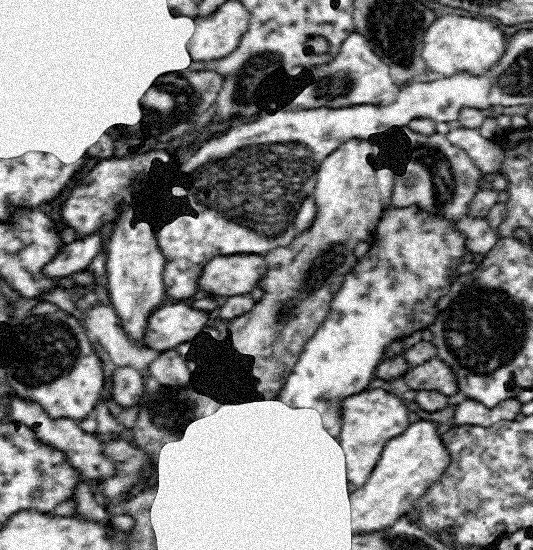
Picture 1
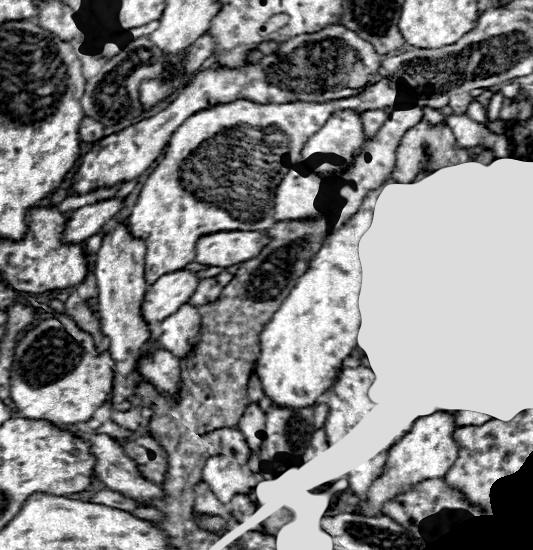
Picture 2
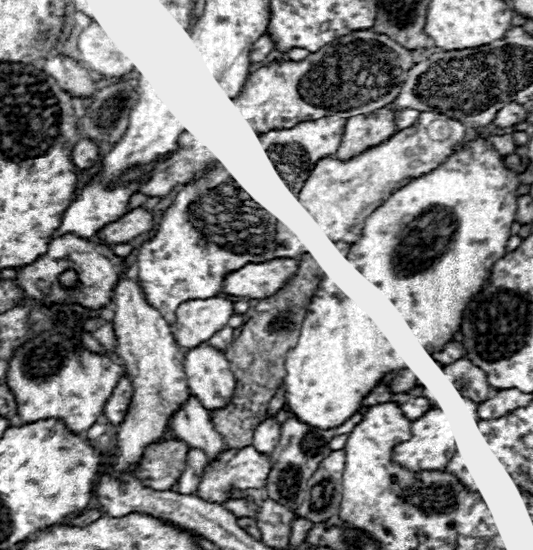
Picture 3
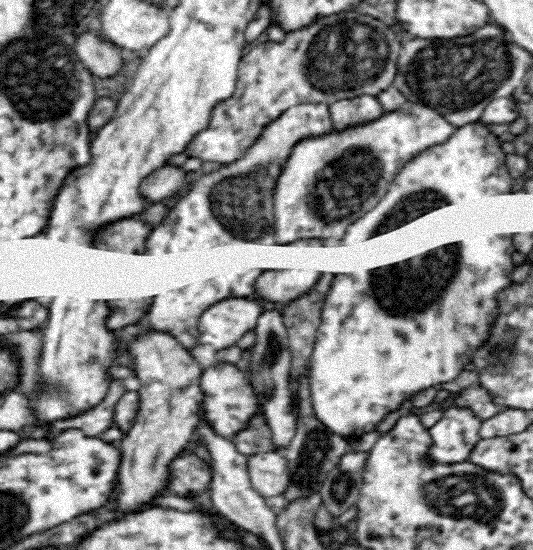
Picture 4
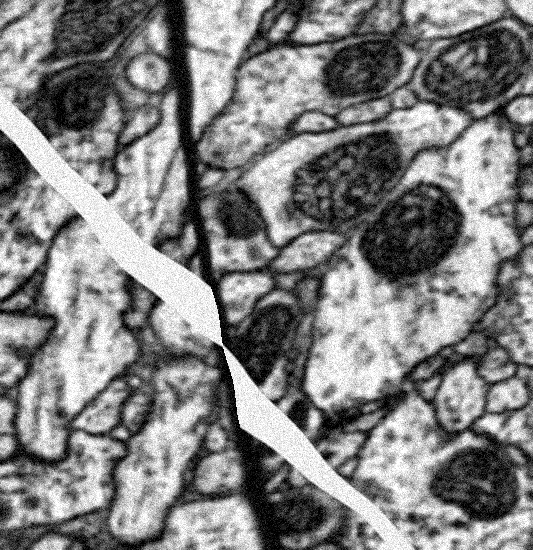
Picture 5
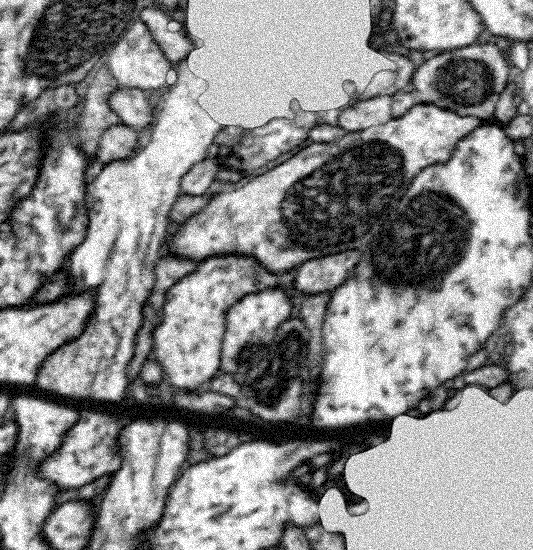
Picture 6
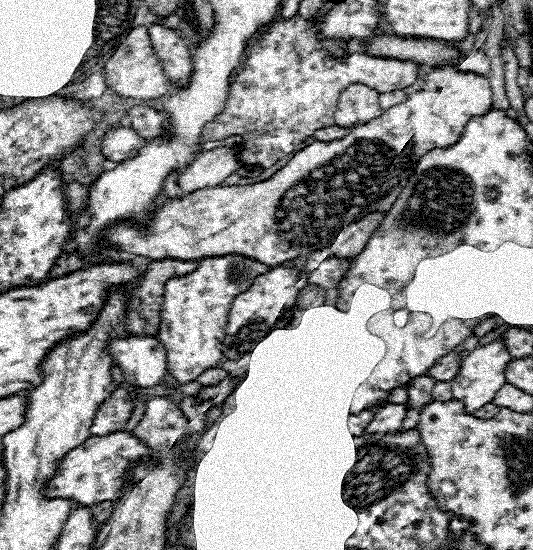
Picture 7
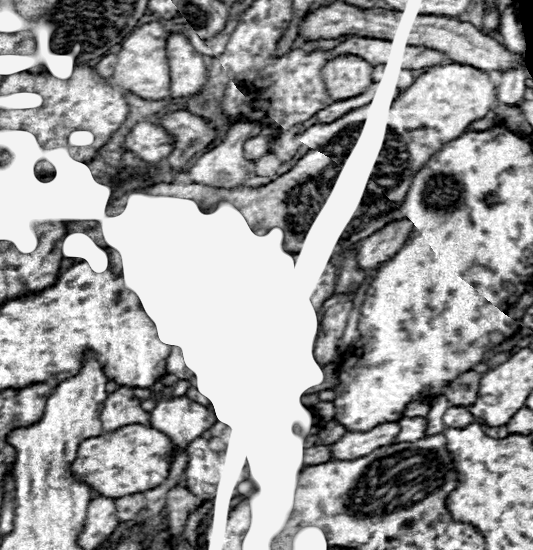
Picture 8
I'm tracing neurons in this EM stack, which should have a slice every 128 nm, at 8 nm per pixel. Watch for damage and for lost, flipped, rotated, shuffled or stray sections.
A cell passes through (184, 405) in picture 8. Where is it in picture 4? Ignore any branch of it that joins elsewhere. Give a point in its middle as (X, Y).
(126, 410)

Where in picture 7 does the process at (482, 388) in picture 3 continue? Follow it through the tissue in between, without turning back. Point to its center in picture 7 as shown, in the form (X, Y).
(521, 373)

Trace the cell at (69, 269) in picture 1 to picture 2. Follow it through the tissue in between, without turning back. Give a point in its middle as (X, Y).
(84, 224)

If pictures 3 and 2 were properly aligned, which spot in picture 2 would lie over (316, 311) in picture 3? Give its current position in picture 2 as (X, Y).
(304, 278)

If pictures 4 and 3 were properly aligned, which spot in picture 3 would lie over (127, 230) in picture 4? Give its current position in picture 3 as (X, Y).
(121, 258)

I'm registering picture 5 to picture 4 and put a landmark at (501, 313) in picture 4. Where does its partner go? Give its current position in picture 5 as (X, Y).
(496, 277)

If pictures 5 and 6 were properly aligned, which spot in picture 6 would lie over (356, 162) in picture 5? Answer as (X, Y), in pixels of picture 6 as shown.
(355, 181)

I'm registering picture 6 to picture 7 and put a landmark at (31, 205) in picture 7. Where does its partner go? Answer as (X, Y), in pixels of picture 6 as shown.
(38, 211)

